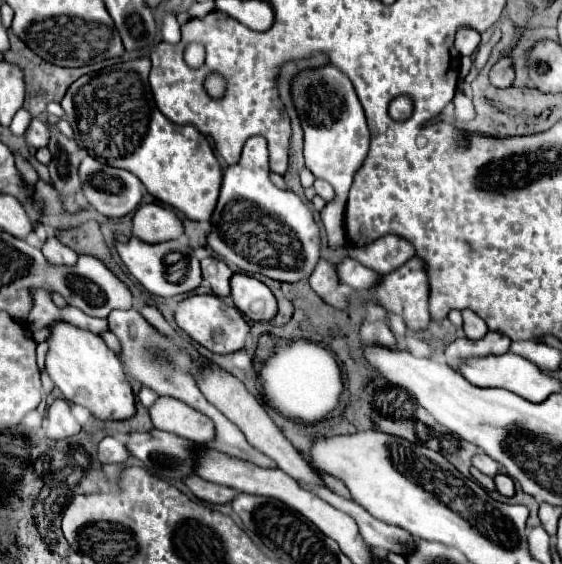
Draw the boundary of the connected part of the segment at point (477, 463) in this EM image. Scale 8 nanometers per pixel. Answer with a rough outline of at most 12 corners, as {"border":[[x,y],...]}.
{"border":[[478,453],[472,463],[482,473],[494,477],[500,465],[486,453]]}

